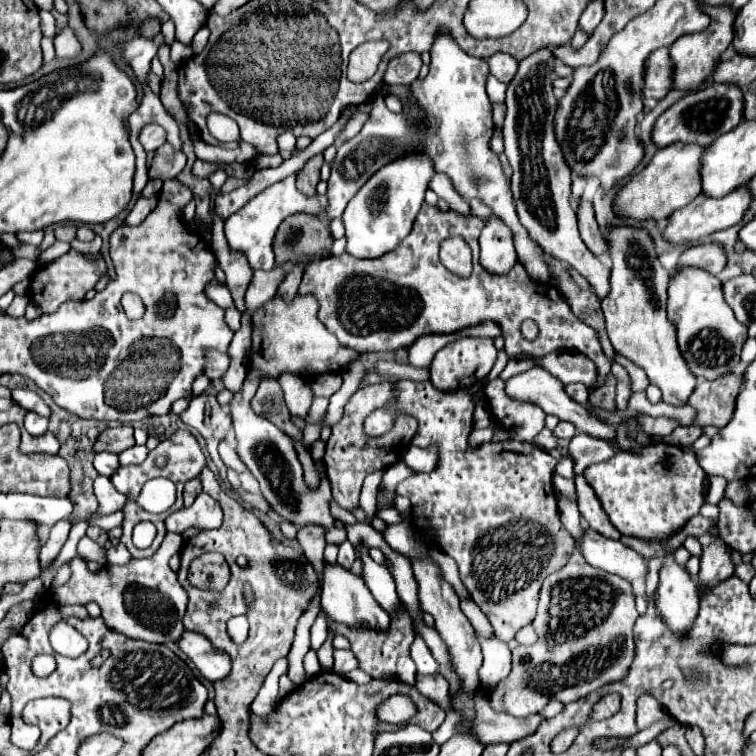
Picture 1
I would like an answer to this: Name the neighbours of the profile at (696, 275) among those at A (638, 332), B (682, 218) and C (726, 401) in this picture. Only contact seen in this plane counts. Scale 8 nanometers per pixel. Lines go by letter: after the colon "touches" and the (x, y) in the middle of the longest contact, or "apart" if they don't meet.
A: touches (676, 330)
B: apart
C: touches (713, 379)

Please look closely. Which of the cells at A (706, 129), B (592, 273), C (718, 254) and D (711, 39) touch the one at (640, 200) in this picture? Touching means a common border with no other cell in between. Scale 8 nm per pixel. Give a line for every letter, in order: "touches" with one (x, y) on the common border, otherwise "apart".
A: touches (684, 143)
B: apart
C: apart
D: apart

